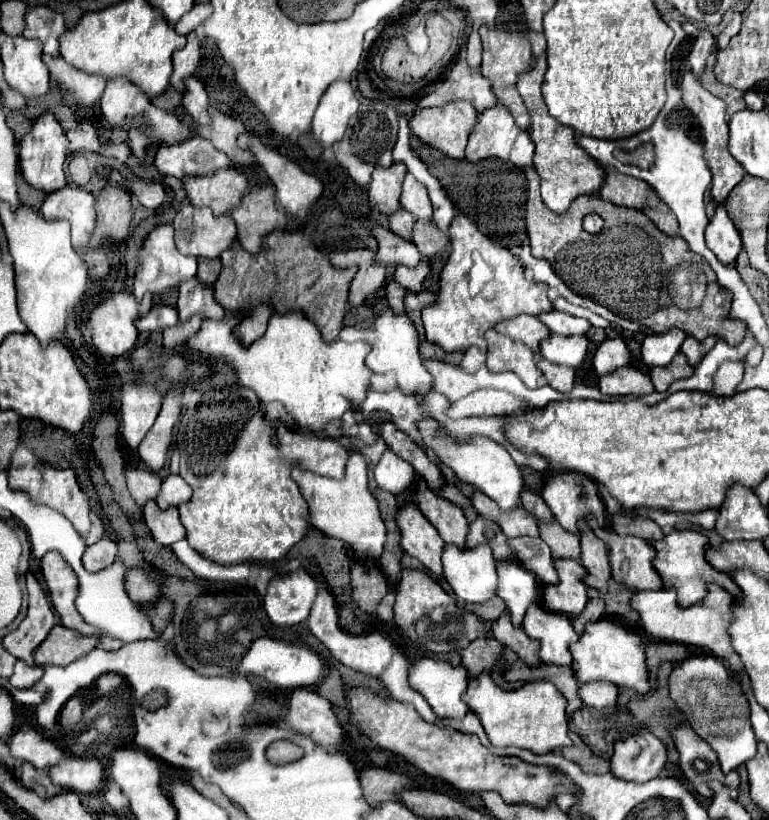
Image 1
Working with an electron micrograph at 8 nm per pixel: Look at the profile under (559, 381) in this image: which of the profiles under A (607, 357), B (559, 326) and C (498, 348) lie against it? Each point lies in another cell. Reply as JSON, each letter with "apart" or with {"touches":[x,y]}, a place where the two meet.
{"A":"apart","B":"apart","C":{"touches":[539,369]}}

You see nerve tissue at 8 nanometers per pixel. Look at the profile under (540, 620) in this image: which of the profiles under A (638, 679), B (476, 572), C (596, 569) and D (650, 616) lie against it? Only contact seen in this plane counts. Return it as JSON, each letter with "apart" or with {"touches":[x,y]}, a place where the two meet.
{"A":{"touches":[571,652]},"B":"apart","C":"apart","D":"apart"}

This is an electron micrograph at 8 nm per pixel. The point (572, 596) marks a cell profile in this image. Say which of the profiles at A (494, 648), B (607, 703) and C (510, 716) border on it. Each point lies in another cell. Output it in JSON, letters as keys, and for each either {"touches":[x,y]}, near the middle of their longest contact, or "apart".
{"A":"apart","B":"apart","C":"apart"}

